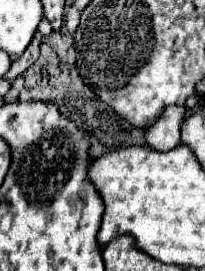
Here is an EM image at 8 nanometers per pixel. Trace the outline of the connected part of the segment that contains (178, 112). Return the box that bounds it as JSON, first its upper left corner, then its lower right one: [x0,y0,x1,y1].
[146,105,188,151]

